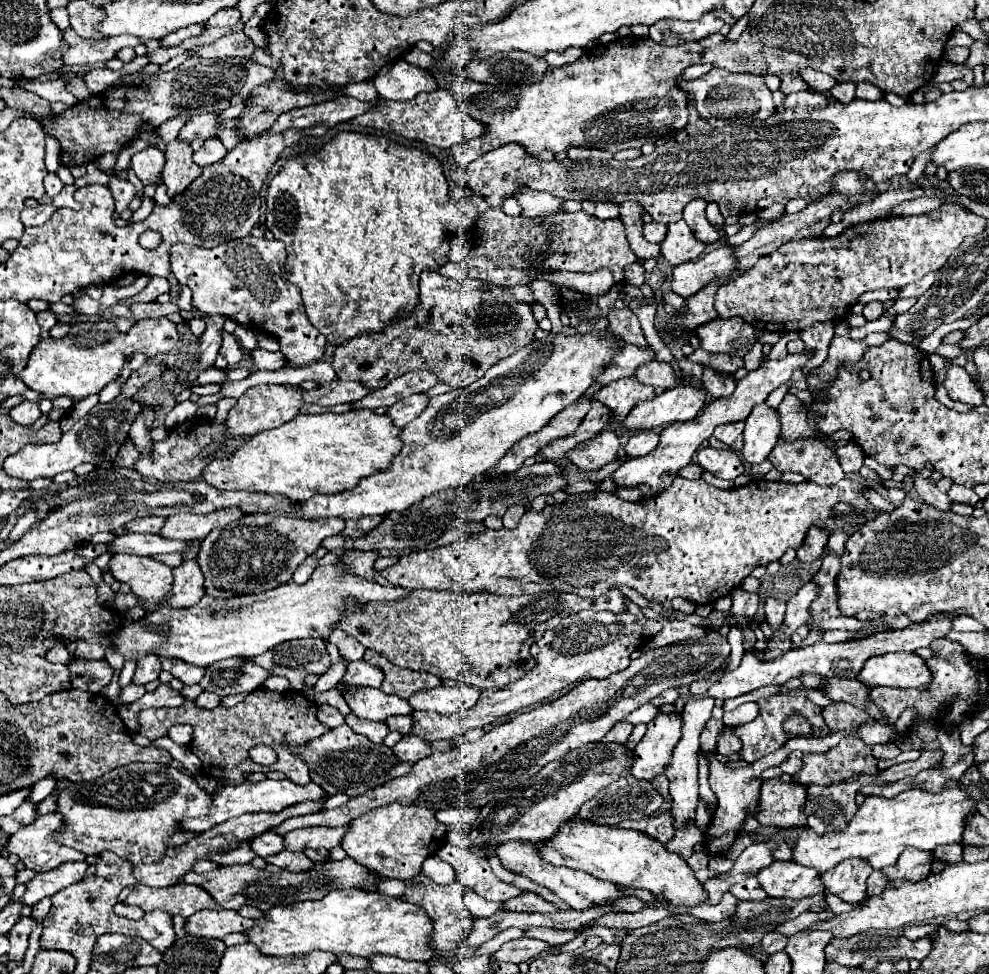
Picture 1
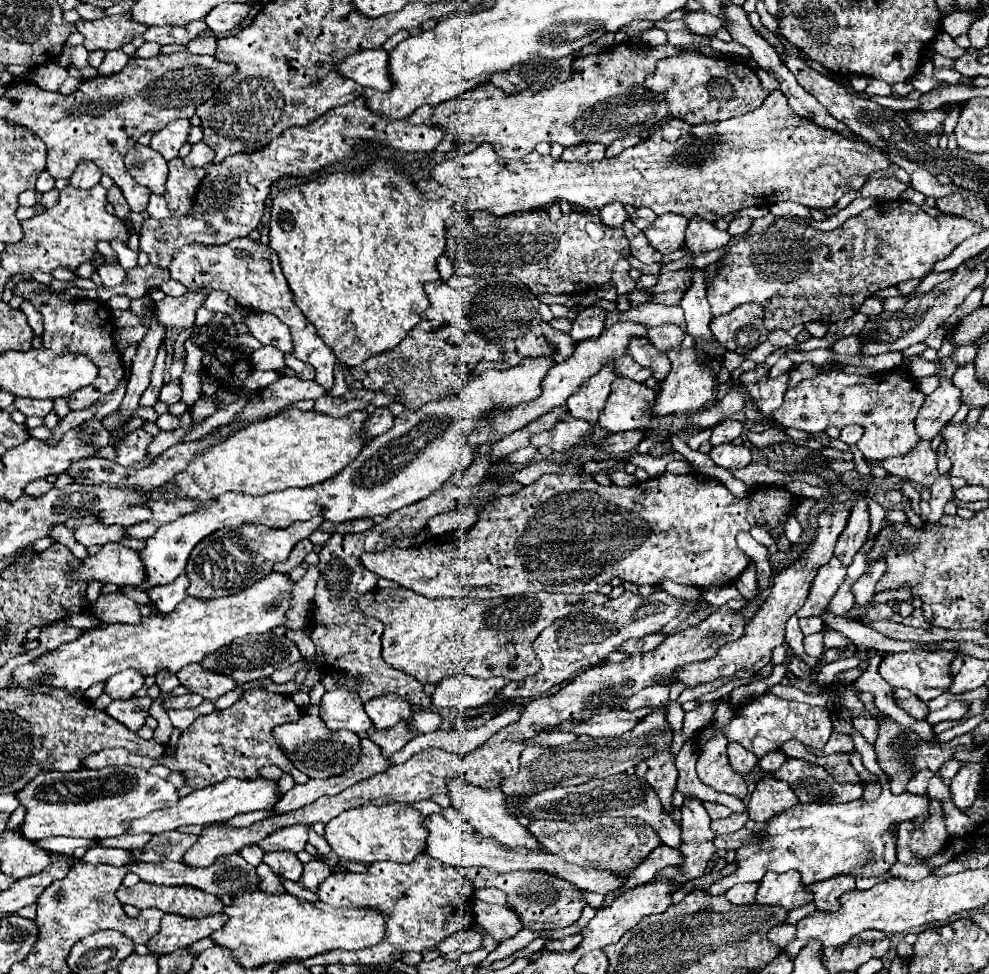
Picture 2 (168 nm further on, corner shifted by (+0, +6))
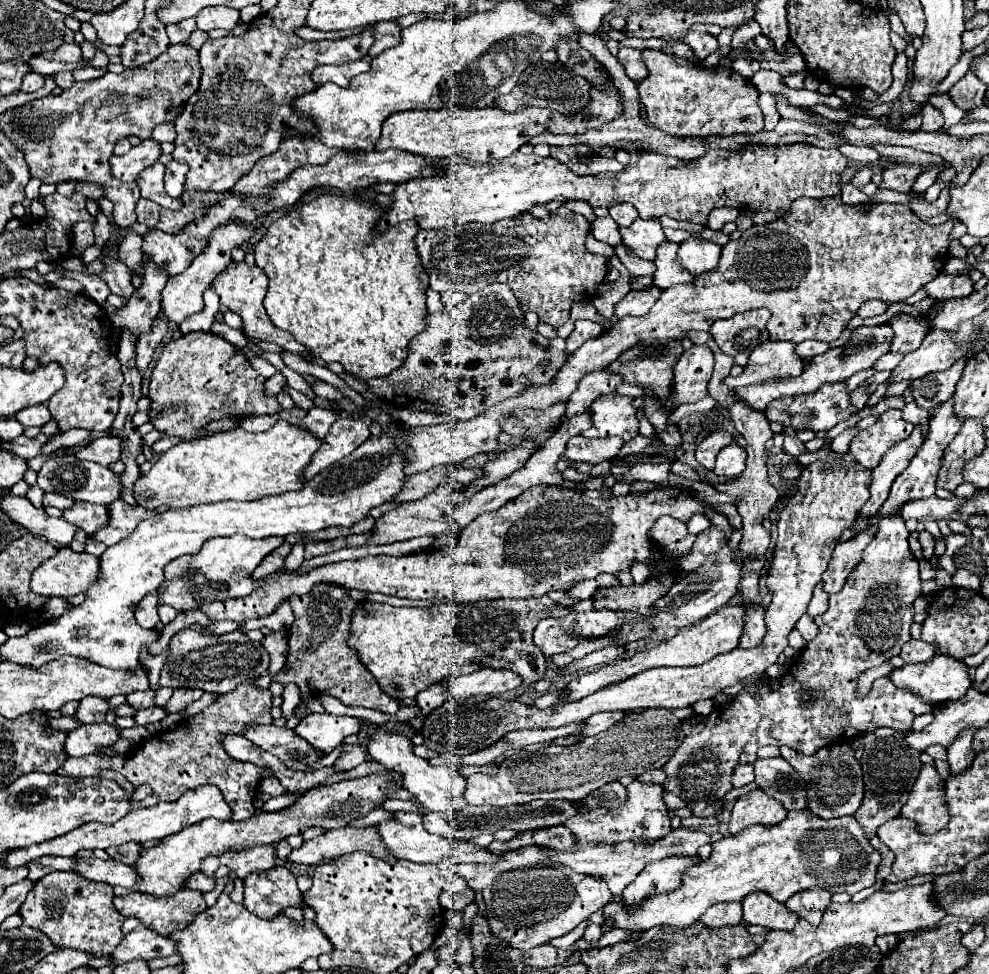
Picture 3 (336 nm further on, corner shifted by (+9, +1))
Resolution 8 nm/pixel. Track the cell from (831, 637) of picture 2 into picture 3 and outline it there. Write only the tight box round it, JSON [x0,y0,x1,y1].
[663,397,963,817]

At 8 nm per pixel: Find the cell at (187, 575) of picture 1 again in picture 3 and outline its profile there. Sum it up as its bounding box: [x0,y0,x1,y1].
[135,593,159,629]

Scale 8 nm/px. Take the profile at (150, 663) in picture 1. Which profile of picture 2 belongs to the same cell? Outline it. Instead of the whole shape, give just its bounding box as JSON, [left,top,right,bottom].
[104,670,144,700]

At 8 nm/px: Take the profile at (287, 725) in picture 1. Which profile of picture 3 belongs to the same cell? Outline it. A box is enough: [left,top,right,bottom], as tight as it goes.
[59,679,275,821]

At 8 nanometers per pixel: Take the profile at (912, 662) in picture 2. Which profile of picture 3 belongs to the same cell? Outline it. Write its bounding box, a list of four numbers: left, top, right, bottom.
[889,655,971,705]

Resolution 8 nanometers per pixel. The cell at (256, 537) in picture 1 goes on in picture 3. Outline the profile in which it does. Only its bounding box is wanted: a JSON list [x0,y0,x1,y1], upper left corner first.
[159,535,285,613]

